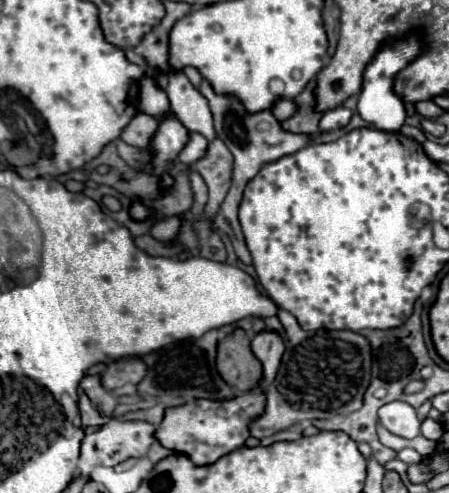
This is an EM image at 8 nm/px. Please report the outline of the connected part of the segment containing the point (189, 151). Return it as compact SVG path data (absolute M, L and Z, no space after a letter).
M190 133L190 139L184 147L184 159L180 159L180 161L186 165L196 163L196 159L200 159L206 153L206 147L208 147L208 139L204 139L204 135Z

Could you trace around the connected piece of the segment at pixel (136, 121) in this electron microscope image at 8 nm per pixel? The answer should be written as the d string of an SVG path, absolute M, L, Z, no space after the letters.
M138 113L130 123L128 127L122 131L122 141L126 141L128 145L132 147L138 147L138 149L148 149L150 147L150 141L154 137L158 129L158 121L150 115L144 115L144 113Z

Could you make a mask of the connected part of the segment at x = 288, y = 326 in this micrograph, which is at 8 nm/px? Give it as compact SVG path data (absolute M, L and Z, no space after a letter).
M278 309L278 319L286 331L288 347L284 351L282 369L266 389L266 411L250 425L250 433L256 439L274 435L300 421L332 419L360 409L372 379L372 347L364 335L326 329L318 329L316 333L304 331L284 309Z

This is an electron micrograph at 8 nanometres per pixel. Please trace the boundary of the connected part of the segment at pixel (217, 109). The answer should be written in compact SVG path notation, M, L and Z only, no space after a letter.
M204 79L202 85L200 85L200 93L210 101L210 109L212 109L212 115L214 115L214 129L216 129L216 135L226 143L226 147L232 151L234 155L234 173L232 173L232 187L224 199L224 203L220 205L218 213L216 213L216 219L214 219L214 229L226 233L234 245L234 251L238 255L238 259L244 263L244 265L250 265L252 263L252 257L250 257L250 251L244 243L244 235L242 235L242 229L240 229L240 223L238 223L238 207L240 207L240 201L242 201L242 193L244 193L244 187L246 183L256 175L256 171L270 163L270 161L276 161L284 155L290 155L290 153L296 153L300 151L304 145L308 145L308 135L292 135L292 133L286 133L280 123L276 121L276 117L272 115L272 111L258 111L258 113L248 113L242 105L240 99L236 99L234 95L220 95L212 89L212 85Z

